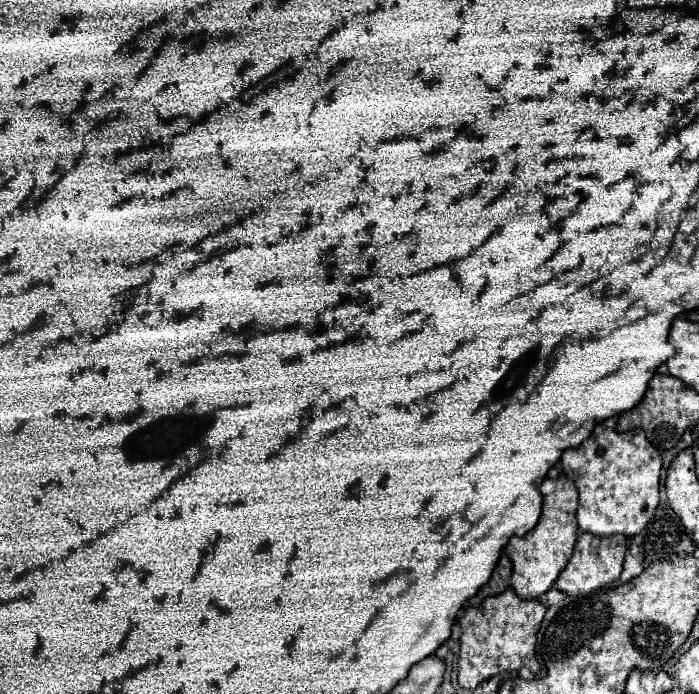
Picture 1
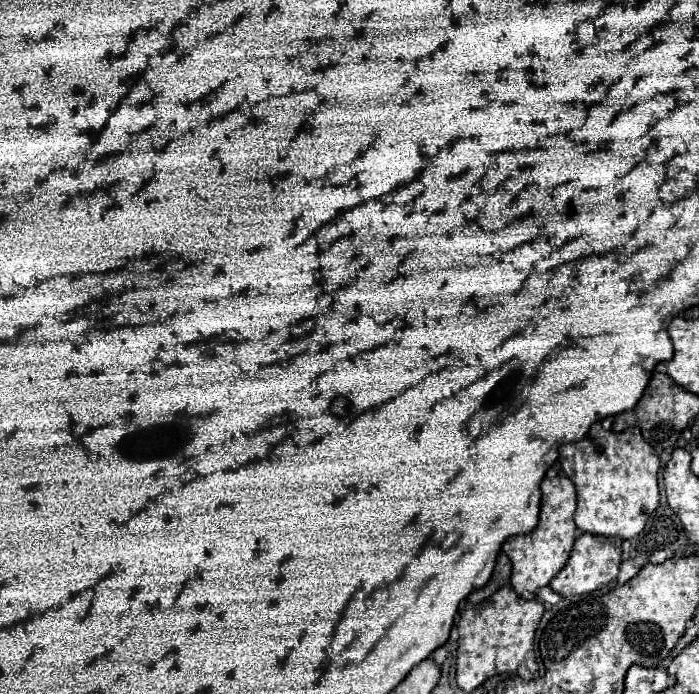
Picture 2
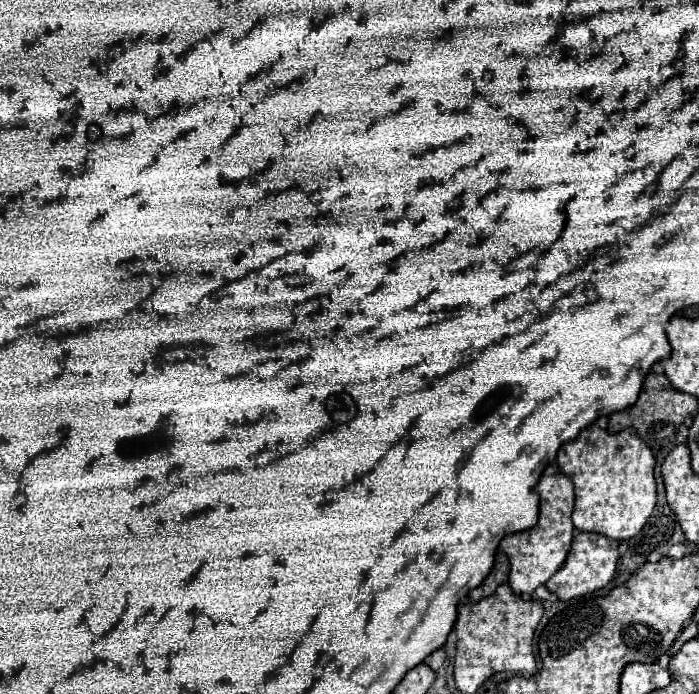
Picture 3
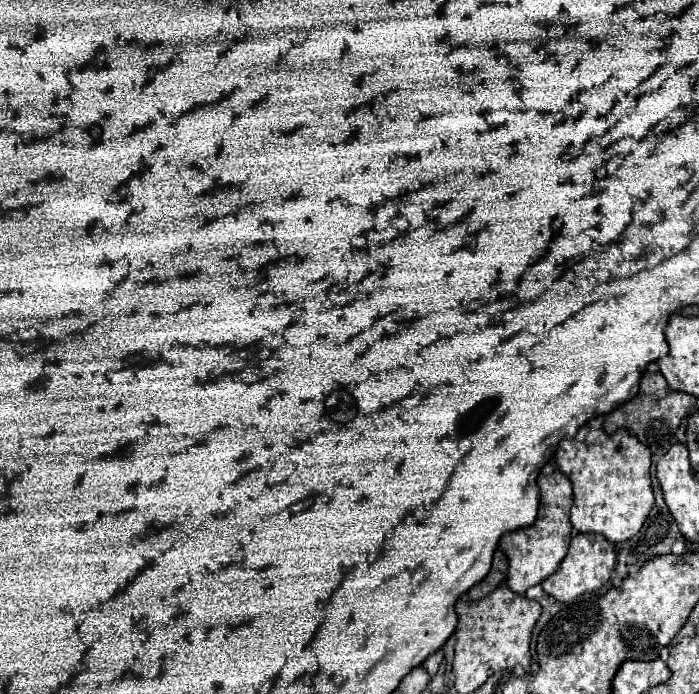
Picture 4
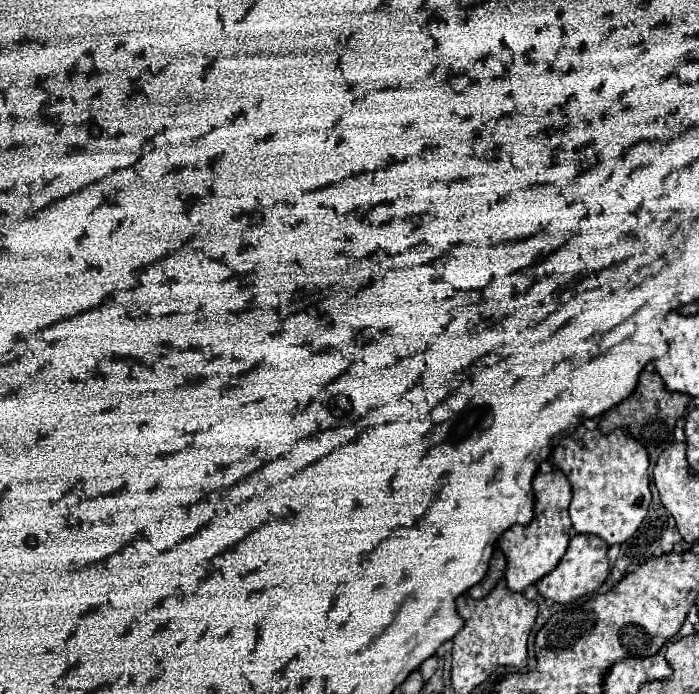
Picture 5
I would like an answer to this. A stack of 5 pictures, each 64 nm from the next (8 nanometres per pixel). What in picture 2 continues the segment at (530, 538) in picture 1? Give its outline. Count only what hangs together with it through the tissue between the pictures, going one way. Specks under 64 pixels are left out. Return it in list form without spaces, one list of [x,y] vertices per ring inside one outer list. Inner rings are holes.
[[[566,476],[544,478],[540,484],[540,490],[542,490],[542,504],[540,504],[540,520],[536,528],[528,534],[510,536],[502,544],[502,550],[508,554],[512,562],[510,584],[518,596],[526,592],[536,594],[538,588],[548,586],[548,582],[564,568],[576,538],[576,524],[572,520],[576,510],[576,490],[572,480]]]

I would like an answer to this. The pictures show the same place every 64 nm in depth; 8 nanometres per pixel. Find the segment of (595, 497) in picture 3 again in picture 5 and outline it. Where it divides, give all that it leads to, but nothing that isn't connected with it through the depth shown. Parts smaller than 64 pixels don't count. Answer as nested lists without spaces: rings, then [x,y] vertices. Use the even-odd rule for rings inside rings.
[[[582,424],[558,442],[552,452],[552,462],[566,474],[572,486],[570,518],[578,534],[596,534],[608,546],[626,542],[640,526],[648,512],[648,452],[638,444],[628,430],[616,428],[610,434],[588,430]]]

